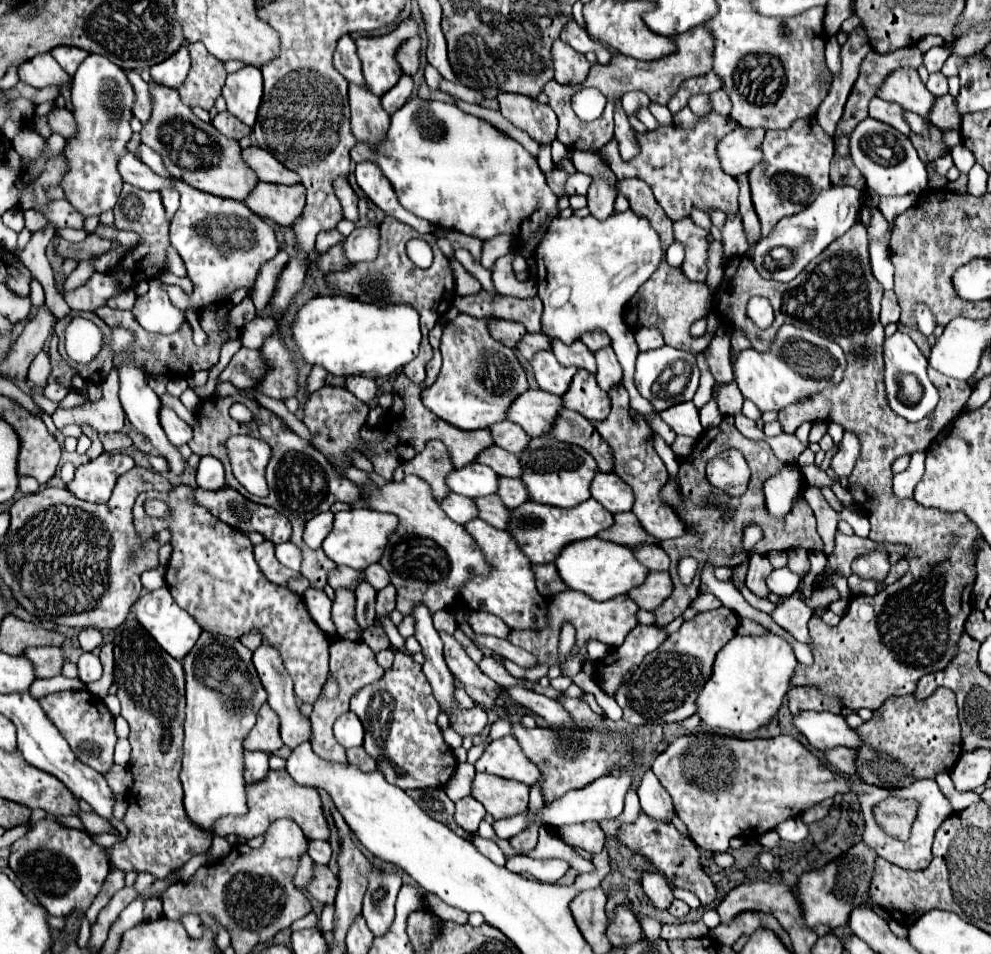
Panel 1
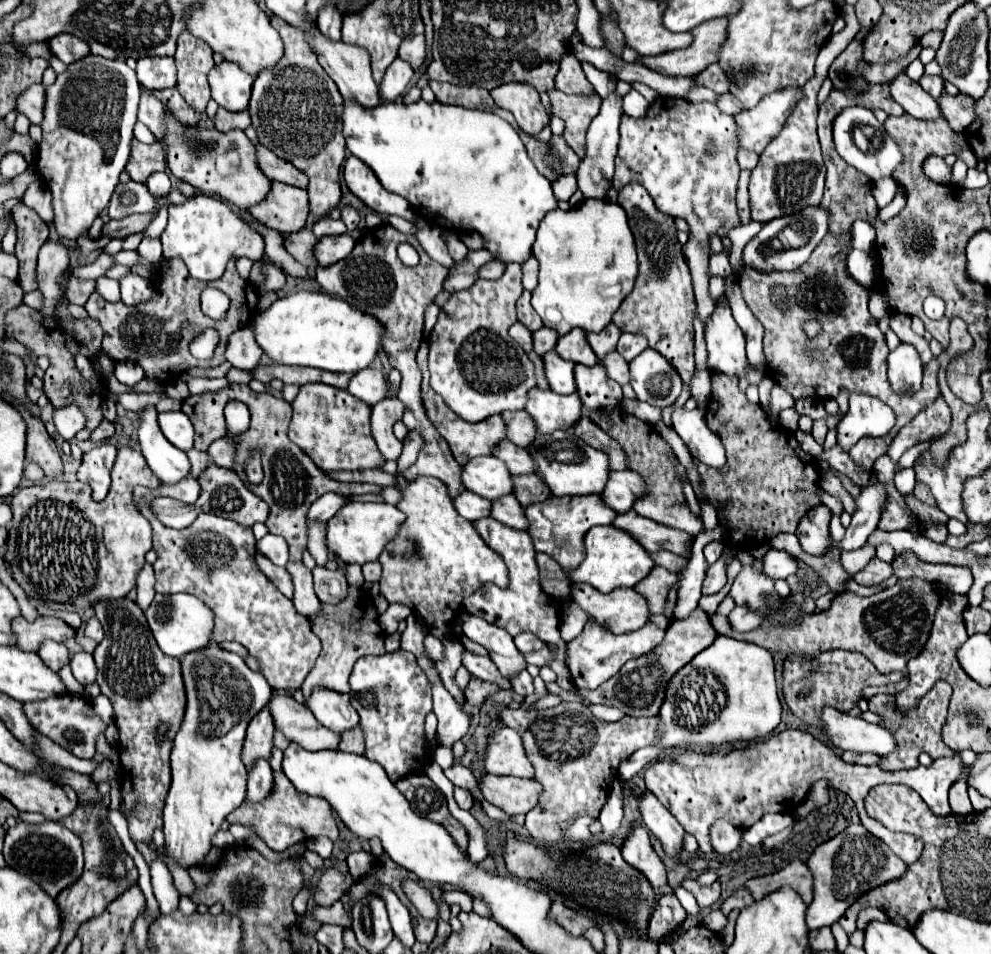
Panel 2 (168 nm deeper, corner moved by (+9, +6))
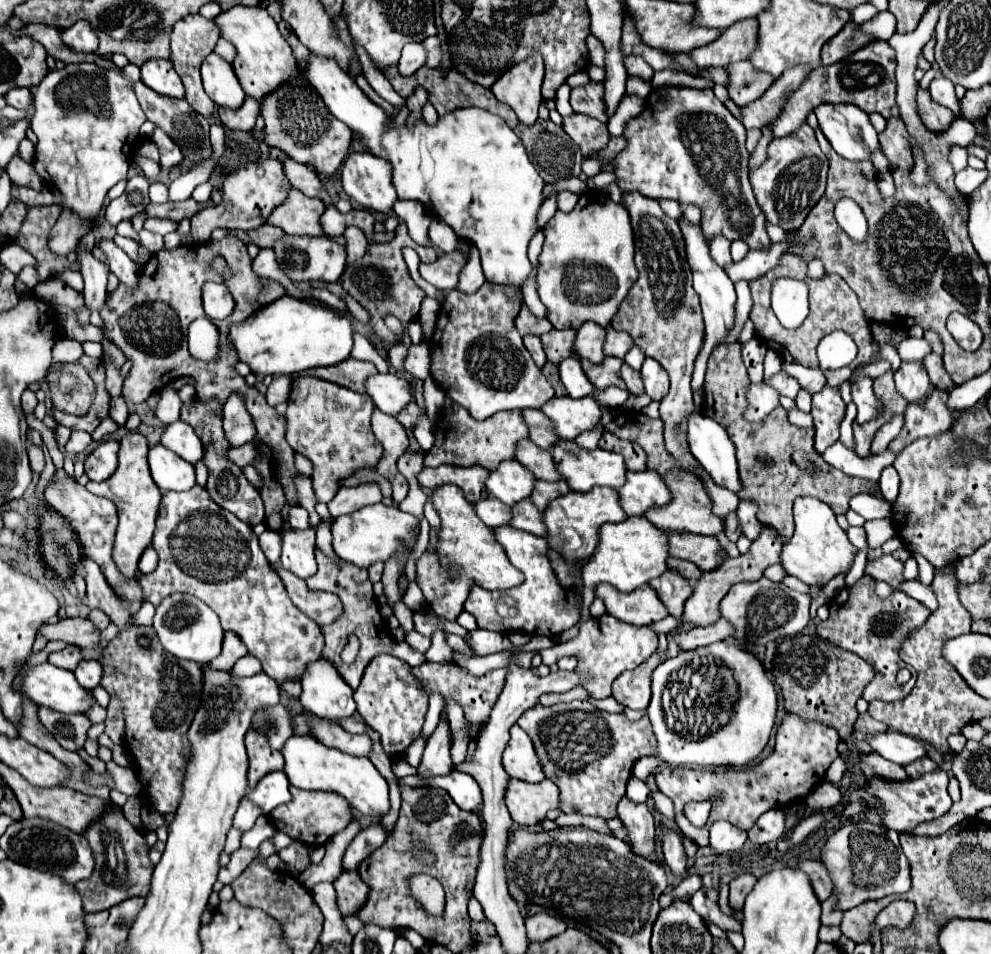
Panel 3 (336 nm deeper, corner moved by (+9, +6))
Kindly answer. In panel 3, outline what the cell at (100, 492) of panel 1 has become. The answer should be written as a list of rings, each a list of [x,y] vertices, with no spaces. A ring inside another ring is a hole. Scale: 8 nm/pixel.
[[[108,440],[102,442],[84,462],[86,474],[90,480],[106,480],[108,476],[114,474],[118,464],[118,442],[116,440]]]

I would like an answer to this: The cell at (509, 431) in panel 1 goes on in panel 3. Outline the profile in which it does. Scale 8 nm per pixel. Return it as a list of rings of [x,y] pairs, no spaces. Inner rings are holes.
[[[524,410],[524,418],[530,430],[530,440],[540,448],[548,450],[554,440],[560,440],[554,436],[554,424],[550,424],[550,418],[542,410]]]

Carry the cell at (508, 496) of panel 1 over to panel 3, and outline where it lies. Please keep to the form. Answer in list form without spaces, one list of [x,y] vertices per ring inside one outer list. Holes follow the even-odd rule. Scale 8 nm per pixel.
[[[536,482],[538,486],[534,488],[534,492],[532,492],[532,502],[540,508],[540,510],[544,510],[544,508],[548,508],[548,504],[554,500],[554,498],[558,498],[558,496],[562,496],[562,494],[568,494],[570,492],[570,486],[566,484],[566,482]]]

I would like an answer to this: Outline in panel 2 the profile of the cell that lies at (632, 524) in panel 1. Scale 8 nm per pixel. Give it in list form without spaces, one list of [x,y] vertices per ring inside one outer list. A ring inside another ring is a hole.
[[[634,510],[618,514],[612,526],[626,530],[646,552],[668,550],[682,556],[686,552],[686,544],[690,544],[692,540],[692,536],[688,536],[686,532],[656,524],[654,520],[638,516]]]

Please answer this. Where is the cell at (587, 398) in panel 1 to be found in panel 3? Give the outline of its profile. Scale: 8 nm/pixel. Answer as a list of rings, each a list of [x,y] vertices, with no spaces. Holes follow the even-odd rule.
[[[604,358],[604,362],[600,364],[592,364],[590,360],[580,360],[582,362],[582,368],[586,372],[586,376],[590,378],[590,382],[602,390],[606,386],[620,386],[624,388],[618,372],[620,372],[620,366],[624,364],[624,360],[618,360],[618,358]]]

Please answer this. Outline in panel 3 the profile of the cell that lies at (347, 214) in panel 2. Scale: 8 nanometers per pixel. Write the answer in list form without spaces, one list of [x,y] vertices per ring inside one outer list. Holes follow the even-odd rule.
[[[350,226],[350,228],[346,228],[346,232],[344,232],[344,238],[346,238],[346,244],[344,244],[344,248],[346,248],[346,264],[350,264],[350,260],[358,260],[358,258],[362,258],[364,254],[366,254],[366,248],[368,248],[368,240],[366,240],[366,236],[364,236],[364,232],[362,230],[358,230],[356,226]]]

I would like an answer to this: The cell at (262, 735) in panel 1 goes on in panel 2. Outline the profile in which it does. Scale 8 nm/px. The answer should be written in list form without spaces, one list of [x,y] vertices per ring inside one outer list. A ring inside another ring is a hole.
[[[262,708],[258,712],[258,716],[254,716],[254,720],[250,720],[250,724],[248,724],[248,732],[246,732],[244,748],[242,748],[242,760],[244,760],[246,768],[250,768],[254,764],[254,760],[258,760],[258,758],[264,758],[264,760],[270,758],[272,734],[274,734],[272,716],[266,708]]]

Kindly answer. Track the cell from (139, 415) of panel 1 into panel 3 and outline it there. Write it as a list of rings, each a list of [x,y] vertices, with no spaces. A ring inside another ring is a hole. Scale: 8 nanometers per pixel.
[[[162,444],[150,446],[148,462],[152,478],[162,494],[170,490],[190,490],[196,484],[194,466],[184,462],[180,456],[174,456],[174,452]]]

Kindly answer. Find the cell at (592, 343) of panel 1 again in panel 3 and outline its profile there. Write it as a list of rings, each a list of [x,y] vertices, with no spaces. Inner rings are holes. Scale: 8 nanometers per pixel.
[[[606,328],[606,342],[604,342],[604,354],[614,358],[624,358],[626,352],[634,346],[634,340],[626,332],[618,332],[614,328]]]

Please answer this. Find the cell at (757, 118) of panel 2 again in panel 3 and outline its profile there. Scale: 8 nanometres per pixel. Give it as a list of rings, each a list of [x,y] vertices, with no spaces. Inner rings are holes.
[[[876,40],[874,44],[868,44],[866,48],[854,52],[852,56],[840,60],[838,64],[816,68],[808,76],[808,80],[794,94],[790,94],[780,118],[770,124],[772,130],[774,130],[774,138],[786,136],[790,132],[796,132],[806,122],[808,114],[816,106],[820,106],[822,102],[852,102],[860,110],[864,110],[868,114],[872,114],[872,112],[882,114],[886,120],[896,116],[898,114],[898,106],[896,106],[894,68],[896,68],[894,50],[890,48],[888,42],[882,42],[882,40]]]

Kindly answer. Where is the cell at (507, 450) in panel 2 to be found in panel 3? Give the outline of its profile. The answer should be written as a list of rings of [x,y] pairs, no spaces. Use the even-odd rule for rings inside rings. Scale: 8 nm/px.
[[[532,440],[518,442],[516,460],[520,464],[526,464],[526,468],[534,472],[538,480],[548,480],[548,482],[562,480],[562,476],[558,476],[558,470],[554,468],[554,460],[550,460],[550,450],[538,448]]]

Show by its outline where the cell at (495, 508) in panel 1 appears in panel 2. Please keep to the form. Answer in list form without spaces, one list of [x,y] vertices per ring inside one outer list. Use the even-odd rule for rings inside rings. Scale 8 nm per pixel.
[[[512,494],[494,500],[490,516],[494,520],[510,526],[510,528],[516,528],[516,530],[526,530],[528,528],[528,520],[524,516],[524,510],[522,510],[522,506],[518,504],[518,500]]]

